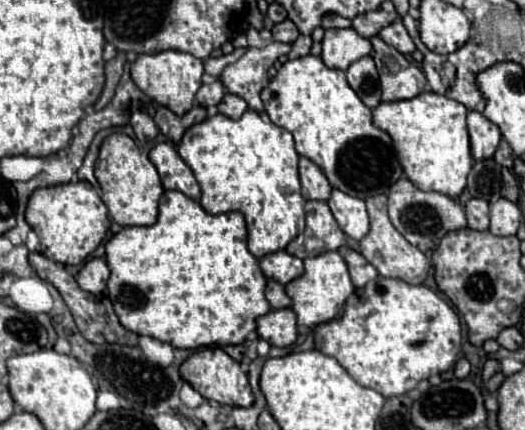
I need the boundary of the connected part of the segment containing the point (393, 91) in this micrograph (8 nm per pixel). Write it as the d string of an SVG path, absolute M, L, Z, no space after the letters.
M373 37L371 43L375 49L373 59L379 69L383 101L411 99L425 91L427 79L415 63L409 63L403 53L399 53L395 47L387 45L379 37Z

